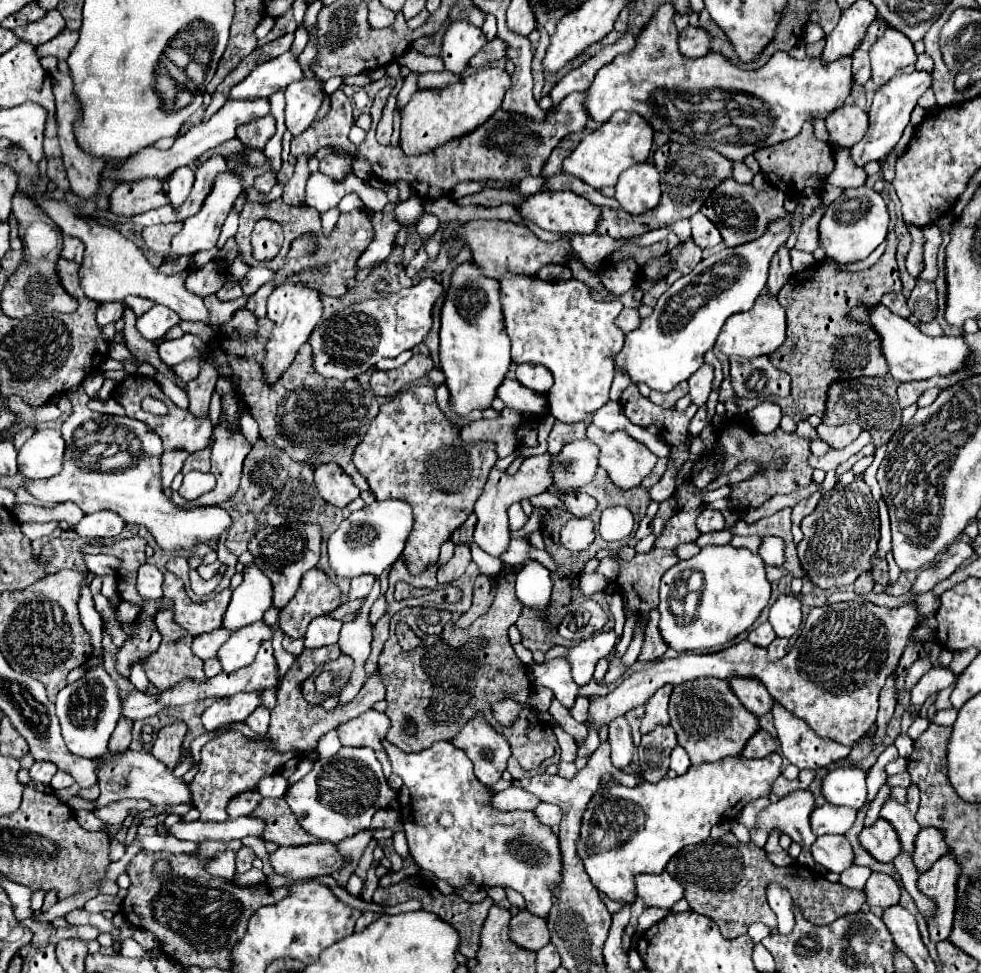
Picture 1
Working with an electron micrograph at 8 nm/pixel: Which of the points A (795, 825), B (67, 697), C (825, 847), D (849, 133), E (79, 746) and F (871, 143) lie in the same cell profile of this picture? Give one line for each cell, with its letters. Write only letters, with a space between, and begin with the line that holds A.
A
B E
C
D
F

